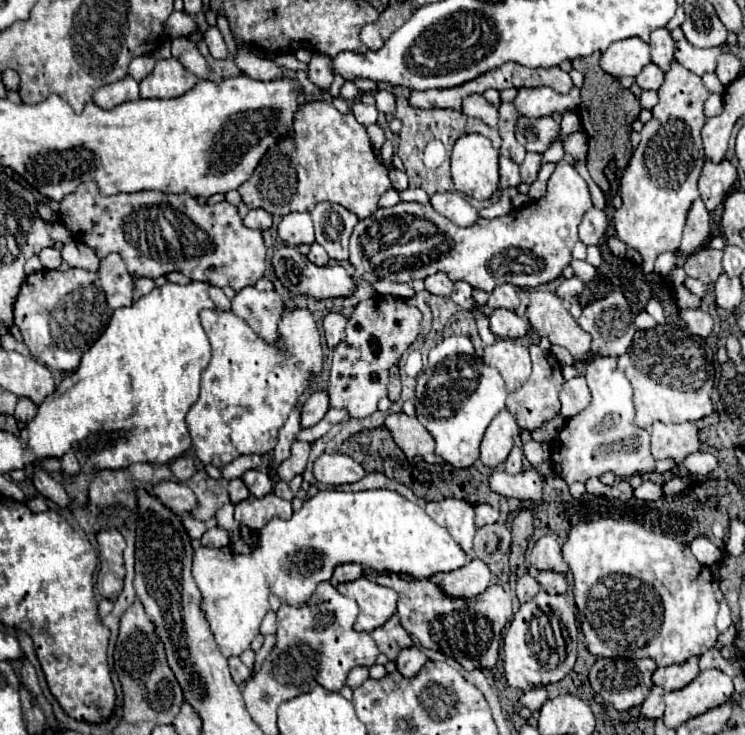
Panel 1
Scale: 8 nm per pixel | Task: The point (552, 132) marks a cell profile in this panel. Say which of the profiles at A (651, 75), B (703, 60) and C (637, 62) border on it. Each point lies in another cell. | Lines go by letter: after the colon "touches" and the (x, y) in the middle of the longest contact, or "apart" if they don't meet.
A: apart
B: apart
C: apart

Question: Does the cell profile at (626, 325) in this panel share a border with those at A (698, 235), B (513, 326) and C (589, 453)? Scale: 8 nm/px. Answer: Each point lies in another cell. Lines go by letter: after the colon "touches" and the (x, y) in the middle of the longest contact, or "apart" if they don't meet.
A: apart
B: apart
C: touches (607, 355)

